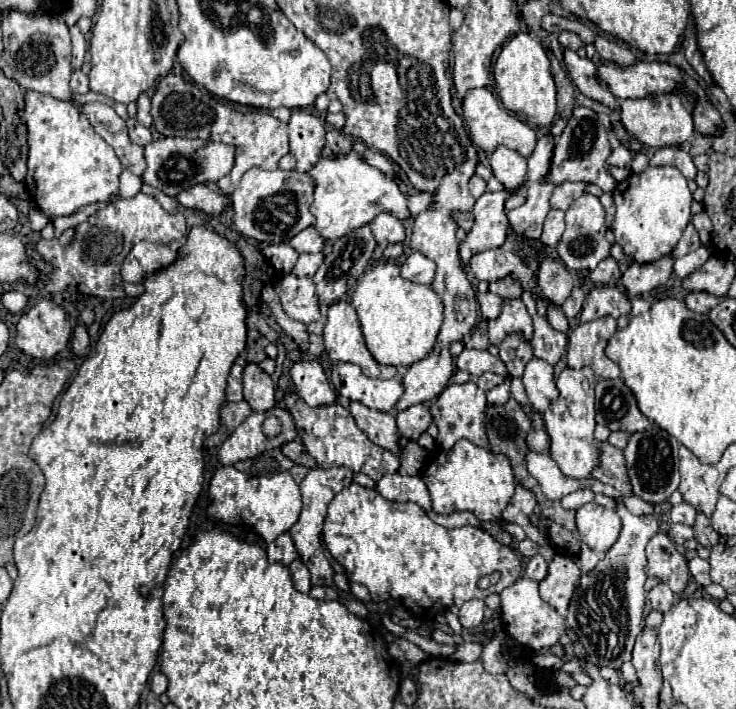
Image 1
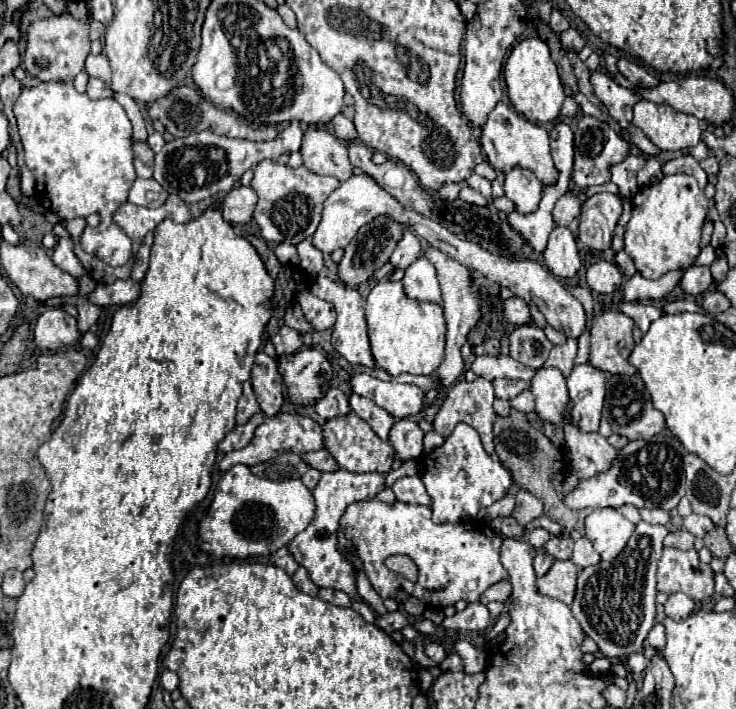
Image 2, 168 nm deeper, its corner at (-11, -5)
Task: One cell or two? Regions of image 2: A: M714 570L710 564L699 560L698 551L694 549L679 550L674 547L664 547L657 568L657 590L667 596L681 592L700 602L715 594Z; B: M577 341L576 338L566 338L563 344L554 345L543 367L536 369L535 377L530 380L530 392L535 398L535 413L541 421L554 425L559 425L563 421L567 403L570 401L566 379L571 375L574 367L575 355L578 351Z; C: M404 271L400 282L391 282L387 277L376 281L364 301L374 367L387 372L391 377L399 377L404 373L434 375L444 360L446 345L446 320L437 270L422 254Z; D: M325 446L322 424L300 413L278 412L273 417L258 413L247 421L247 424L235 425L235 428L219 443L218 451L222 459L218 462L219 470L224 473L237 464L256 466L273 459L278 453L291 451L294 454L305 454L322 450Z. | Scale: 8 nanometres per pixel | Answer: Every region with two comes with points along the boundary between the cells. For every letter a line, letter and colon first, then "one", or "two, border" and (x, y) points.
A: one
B: two, border (542, 367), (556, 367), (566, 378)
C: two, border (401, 281), (402, 290), (408, 297), (441, 305)
D: two, border (266, 417), (254, 430), (250, 441), (246, 445), (221, 454)

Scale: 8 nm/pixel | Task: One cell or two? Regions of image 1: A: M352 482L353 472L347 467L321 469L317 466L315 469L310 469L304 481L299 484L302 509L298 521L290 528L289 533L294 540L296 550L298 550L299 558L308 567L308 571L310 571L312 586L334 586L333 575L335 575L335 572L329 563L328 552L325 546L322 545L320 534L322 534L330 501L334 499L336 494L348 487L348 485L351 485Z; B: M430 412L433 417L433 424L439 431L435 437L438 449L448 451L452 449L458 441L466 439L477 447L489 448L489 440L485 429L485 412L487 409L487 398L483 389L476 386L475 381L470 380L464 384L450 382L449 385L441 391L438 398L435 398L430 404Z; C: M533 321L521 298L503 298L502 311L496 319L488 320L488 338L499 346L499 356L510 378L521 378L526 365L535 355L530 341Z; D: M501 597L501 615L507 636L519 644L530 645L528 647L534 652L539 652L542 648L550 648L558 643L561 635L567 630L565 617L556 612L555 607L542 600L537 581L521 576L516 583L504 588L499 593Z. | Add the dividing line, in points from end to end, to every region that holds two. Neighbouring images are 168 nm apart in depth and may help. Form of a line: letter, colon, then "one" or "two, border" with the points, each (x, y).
A: one
B: one
C: two, border (528, 342), (517, 333), (512, 333), (498, 345)
D: one

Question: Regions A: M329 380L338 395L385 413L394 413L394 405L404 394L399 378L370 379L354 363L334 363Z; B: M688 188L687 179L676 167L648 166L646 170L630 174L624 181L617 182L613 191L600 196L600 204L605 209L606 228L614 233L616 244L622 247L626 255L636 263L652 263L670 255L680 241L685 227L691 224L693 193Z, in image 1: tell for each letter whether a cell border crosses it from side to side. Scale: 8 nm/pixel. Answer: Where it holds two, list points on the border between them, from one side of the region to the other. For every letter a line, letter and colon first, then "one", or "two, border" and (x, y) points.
A: one
B: two, border (611, 191), (614, 204), (614, 218), (611, 229)

